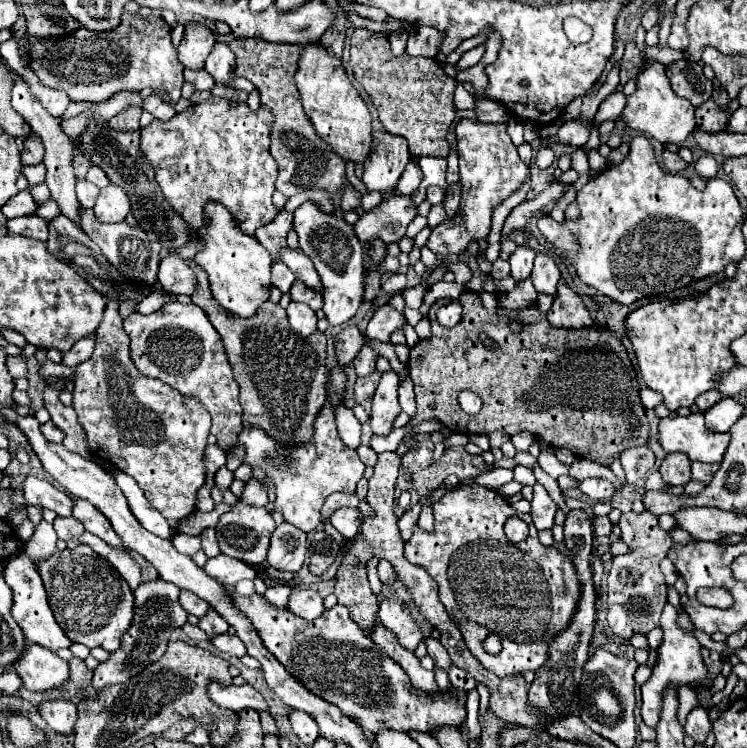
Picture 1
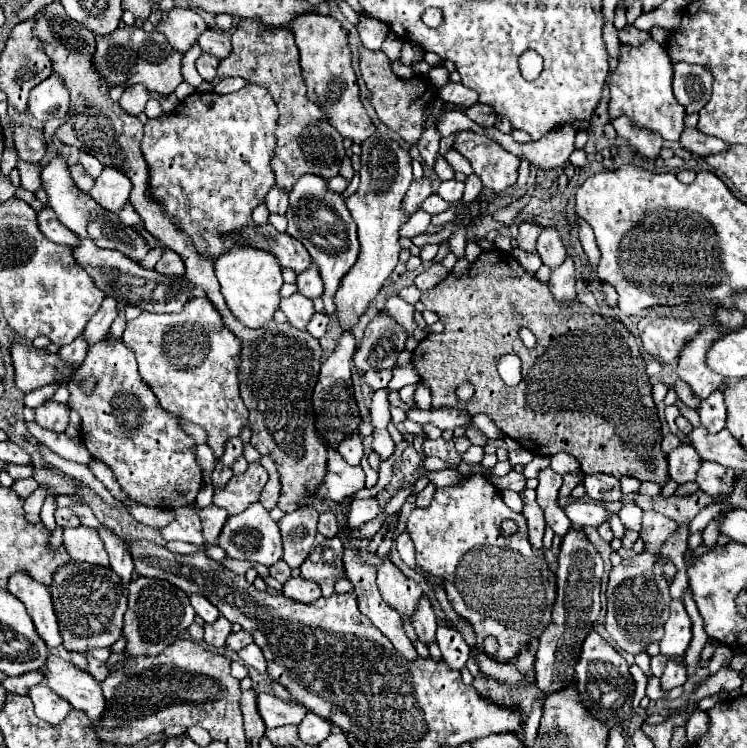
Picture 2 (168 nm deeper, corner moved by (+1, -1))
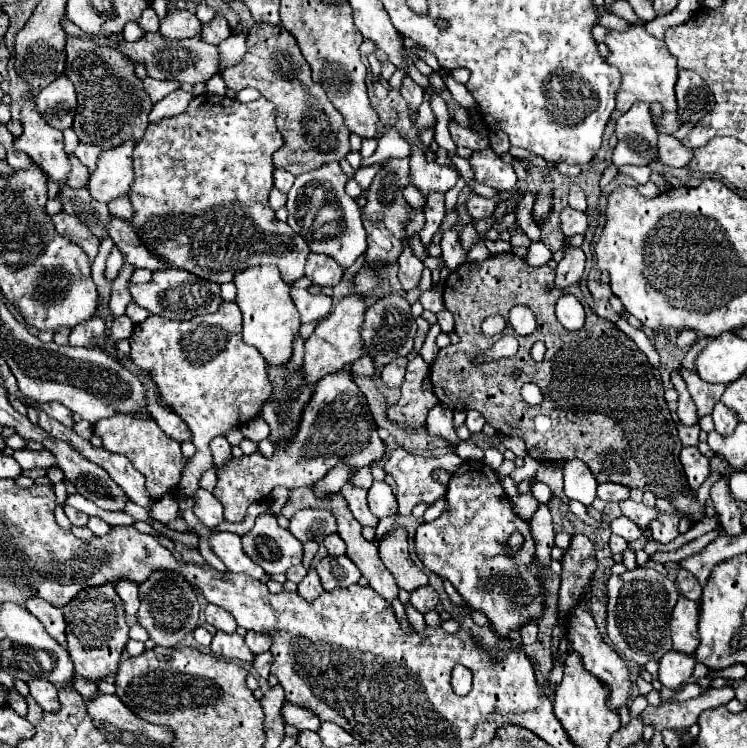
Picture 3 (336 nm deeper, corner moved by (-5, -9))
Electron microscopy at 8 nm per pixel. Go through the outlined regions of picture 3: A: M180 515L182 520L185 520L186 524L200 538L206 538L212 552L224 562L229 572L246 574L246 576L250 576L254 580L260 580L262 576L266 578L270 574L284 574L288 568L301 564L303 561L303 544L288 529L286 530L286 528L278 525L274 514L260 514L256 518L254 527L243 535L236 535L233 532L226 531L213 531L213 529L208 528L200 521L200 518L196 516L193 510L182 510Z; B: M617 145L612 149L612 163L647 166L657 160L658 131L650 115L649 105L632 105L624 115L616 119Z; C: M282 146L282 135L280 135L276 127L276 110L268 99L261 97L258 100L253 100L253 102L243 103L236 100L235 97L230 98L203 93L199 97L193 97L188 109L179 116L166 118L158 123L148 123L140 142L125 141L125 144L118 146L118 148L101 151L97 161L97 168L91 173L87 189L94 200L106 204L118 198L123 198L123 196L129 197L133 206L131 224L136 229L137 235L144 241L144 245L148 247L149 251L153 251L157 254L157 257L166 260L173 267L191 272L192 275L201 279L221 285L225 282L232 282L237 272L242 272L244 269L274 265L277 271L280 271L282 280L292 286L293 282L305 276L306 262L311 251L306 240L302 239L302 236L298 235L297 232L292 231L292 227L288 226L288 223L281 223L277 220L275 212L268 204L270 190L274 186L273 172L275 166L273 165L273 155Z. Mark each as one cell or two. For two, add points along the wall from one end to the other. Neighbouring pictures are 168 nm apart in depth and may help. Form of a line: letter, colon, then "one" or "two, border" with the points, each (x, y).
A: two, border (241, 535), (240, 542), (243, 551), (261, 567), (266, 576)
B: one
C: two, border (136, 143), (131, 153), (132, 184), (128, 193), (129, 196)

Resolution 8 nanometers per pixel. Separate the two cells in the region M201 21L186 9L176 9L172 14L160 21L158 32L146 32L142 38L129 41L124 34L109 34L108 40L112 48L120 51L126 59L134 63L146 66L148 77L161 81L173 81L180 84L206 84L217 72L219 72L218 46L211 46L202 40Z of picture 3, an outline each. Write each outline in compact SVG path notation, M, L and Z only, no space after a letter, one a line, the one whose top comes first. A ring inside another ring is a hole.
M176 9L160 21L159 32L168 39L184 40L200 36L202 25L201 21L192 12L186 9Z
M146 32L142 38L129 41L124 34L109 34L108 40L112 48L120 51L126 59L134 63L146 66L148 77L161 81L173 81L180 84L206 84L217 72L219 72L218 46L211 46L202 40L201 36L195 36L184 40L168 39L161 32Z

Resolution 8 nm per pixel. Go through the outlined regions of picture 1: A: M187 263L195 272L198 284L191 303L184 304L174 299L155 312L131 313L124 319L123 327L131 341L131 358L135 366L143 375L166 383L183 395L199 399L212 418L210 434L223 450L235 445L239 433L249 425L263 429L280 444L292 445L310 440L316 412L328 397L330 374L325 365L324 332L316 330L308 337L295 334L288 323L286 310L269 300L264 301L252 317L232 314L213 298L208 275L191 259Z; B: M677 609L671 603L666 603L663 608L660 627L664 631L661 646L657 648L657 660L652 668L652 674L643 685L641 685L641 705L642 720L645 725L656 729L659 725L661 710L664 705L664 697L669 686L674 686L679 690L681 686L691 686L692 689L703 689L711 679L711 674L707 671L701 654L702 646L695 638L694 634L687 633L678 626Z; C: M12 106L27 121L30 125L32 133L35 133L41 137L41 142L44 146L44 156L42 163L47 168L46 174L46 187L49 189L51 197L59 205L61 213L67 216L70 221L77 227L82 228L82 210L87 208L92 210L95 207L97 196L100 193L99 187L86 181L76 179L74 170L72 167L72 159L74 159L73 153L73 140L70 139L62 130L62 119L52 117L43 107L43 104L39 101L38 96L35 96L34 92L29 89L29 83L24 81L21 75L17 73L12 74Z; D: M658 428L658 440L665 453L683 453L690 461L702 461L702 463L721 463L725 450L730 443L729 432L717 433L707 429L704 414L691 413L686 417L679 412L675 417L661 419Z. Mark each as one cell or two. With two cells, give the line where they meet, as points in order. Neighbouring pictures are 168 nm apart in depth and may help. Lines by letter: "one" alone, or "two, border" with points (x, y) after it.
A: two, border (192, 302), (206, 314), (220, 336), (239, 388), (243, 426)
B: one
C: two, border (78, 180), (75, 183), (75, 194), (76, 199), (83, 207)
D: one

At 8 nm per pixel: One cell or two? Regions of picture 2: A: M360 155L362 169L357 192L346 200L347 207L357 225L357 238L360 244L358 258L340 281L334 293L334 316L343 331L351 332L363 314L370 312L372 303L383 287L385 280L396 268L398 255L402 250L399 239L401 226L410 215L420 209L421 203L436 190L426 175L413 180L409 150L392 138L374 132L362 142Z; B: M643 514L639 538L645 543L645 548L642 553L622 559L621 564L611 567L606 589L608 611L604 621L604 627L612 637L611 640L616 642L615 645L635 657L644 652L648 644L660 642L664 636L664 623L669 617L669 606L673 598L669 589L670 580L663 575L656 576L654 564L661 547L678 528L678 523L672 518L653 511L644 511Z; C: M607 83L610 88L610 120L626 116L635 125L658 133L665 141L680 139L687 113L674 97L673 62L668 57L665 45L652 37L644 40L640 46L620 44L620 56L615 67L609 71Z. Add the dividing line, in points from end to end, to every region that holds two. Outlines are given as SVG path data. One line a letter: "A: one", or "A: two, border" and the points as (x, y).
A: two, border (413, 180), (409, 184), (402, 201), (402, 207), (410, 214)
B: one
C: one

